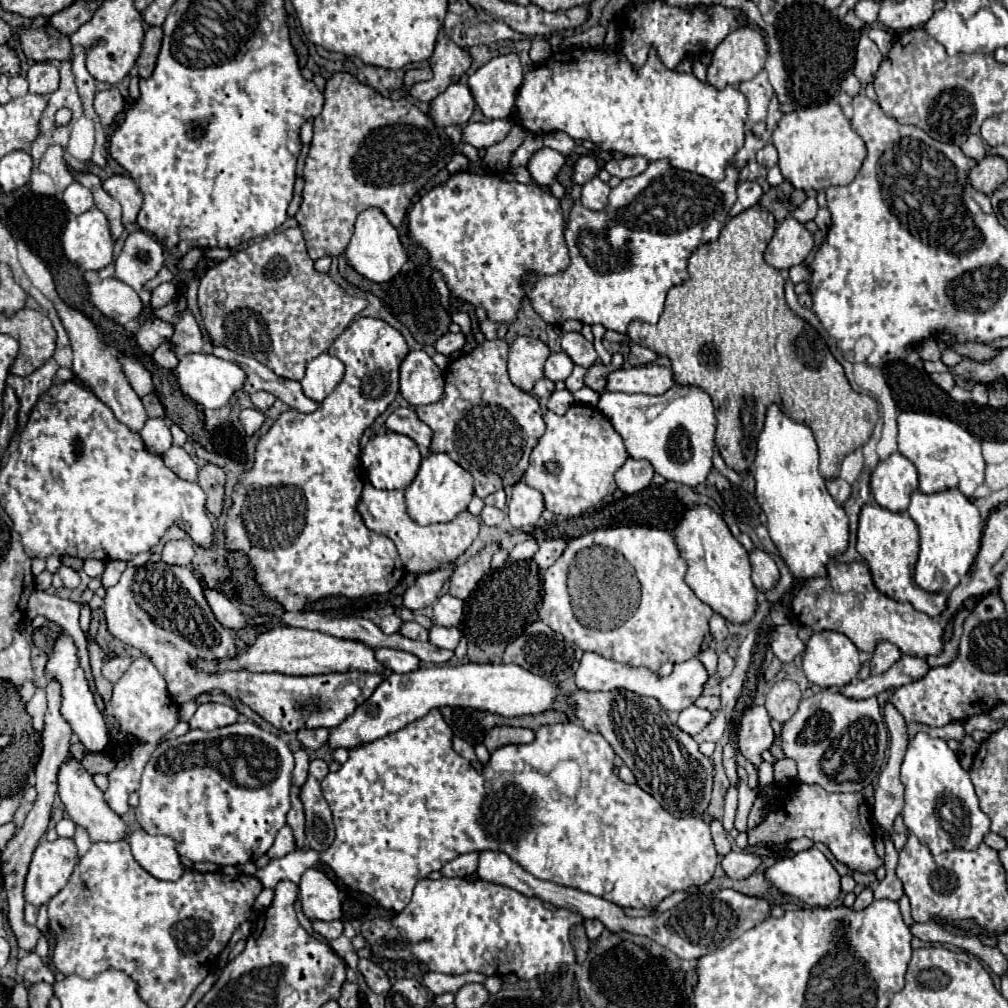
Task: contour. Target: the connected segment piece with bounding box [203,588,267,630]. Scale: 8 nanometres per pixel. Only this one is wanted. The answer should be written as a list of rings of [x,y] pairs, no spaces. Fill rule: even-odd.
[[[203,588],[203,596],[207,600],[207,604],[211,606],[211,612],[215,614],[217,622],[223,624],[225,628],[231,628],[231,630],[239,630],[247,624],[263,624],[267,618],[255,618],[255,620],[249,620],[245,618],[231,602],[225,594],[213,590],[213,588]]]

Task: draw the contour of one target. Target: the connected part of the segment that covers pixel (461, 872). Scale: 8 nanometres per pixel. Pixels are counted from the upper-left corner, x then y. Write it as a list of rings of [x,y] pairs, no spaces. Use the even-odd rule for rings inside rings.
[[[469,852],[469,854],[461,854],[457,856],[455,860],[447,862],[443,868],[441,868],[441,874],[443,876],[471,876],[475,870],[477,870],[477,858],[479,854],[477,852]]]

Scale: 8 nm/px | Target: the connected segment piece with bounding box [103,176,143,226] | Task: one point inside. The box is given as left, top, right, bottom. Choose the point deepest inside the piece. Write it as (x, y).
(122, 188)

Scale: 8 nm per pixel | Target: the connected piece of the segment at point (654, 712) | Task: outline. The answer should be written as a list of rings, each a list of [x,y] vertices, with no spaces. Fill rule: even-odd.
[[[575,690],[569,694],[569,704],[583,728],[599,732],[623,758],[637,778],[637,786],[655,796],[673,816],[701,816],[711,798],[713,764],[697,748],[697,742],[679,730],[661,708],[657,698],[639,696],[629,690],[587,692]]]

